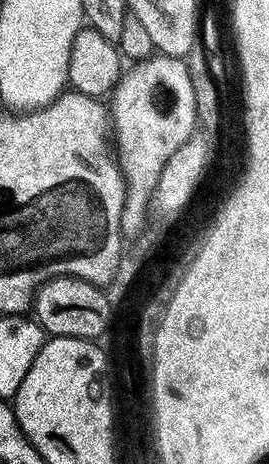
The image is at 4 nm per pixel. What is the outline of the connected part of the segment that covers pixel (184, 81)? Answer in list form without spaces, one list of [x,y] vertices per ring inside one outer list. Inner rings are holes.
[[[152,54],[132,63],[119,77],[109,96],[109,119],[117,141],[117,159],[127,185],[121,226],[127,234],[138,234],[148,227],[147,210],[158,178],[170,155],[196,131],[197,97],[189,78],[186,59]],[[119,139],[119,144],[118,144]]]

